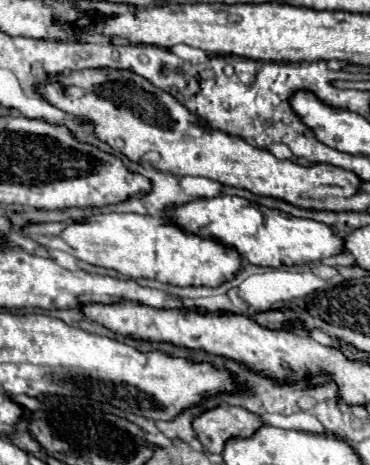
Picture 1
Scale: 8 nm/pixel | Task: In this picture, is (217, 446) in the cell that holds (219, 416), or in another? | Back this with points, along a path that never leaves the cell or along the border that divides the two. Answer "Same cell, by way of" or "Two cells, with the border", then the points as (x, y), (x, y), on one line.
Same cell, by way of (216, 431)

